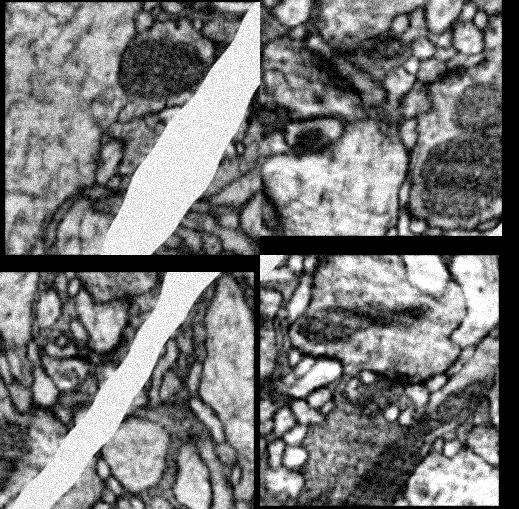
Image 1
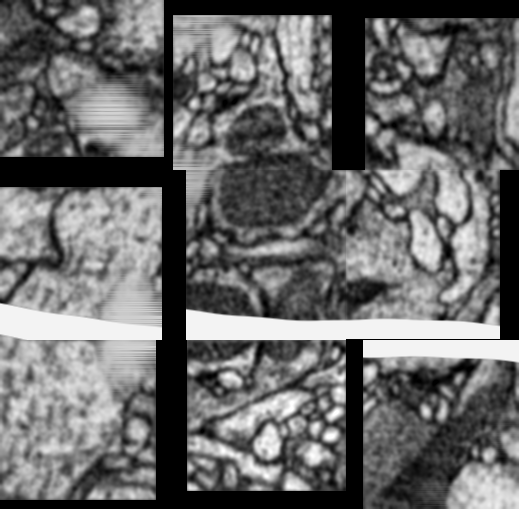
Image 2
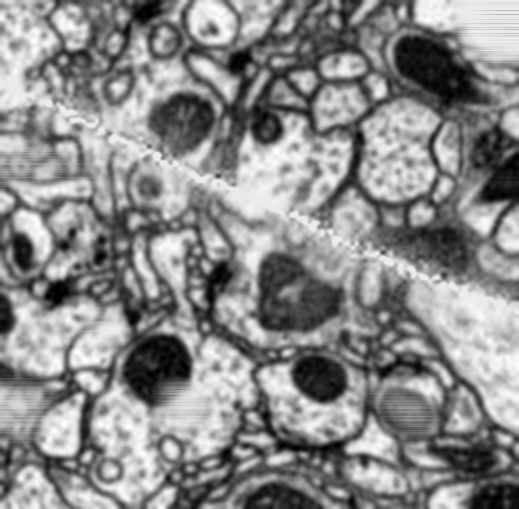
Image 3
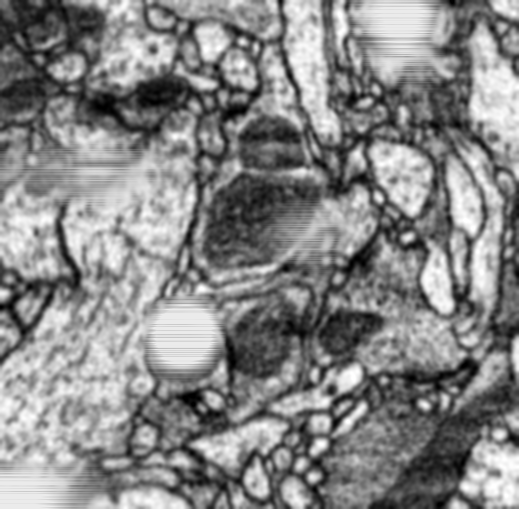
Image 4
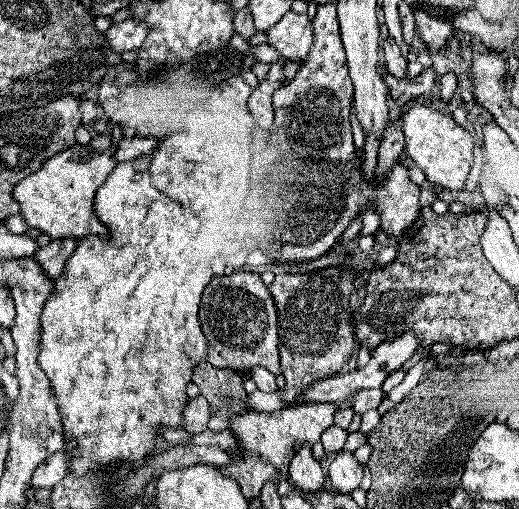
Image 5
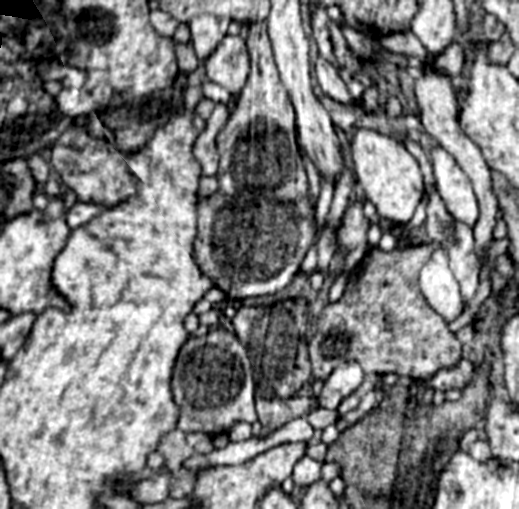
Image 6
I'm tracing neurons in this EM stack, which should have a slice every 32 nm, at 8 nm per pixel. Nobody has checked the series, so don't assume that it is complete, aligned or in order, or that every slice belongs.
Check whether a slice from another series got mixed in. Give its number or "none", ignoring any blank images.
3

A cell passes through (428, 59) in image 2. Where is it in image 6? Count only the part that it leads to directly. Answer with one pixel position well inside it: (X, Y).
(362, 47)

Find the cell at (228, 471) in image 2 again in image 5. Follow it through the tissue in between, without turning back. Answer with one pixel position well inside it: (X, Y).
(271, 502)

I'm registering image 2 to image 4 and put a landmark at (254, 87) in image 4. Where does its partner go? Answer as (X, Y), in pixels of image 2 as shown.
(250, 79)

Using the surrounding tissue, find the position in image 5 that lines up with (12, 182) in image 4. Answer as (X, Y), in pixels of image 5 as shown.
(56, 154)

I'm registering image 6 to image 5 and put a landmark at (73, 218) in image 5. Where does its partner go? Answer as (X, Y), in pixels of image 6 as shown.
(34, 287)

